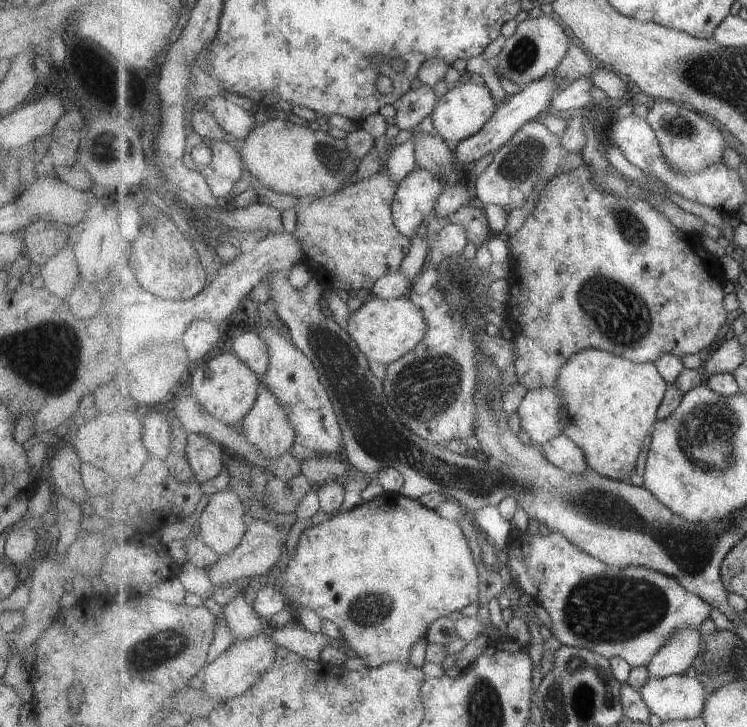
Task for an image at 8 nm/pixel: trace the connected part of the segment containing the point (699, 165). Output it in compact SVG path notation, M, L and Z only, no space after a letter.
M659 99L655 100L653 106L649 108L646 119L649 124L653 125L653 130L657 133L665 160L677 172L681 172L681 174L703 172L705 168L723 160L725 150L727 150L723 132L693 108L673 102L673 100Z

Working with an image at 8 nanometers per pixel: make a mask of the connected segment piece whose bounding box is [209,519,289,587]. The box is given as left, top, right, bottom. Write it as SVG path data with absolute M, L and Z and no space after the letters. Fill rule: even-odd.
M250 520L249 528L239 546L228 555L220 556L217 562L210 566L209 578L215 587L218 587L226 583L245 582L251 577L271 572L281 558L281 546L286 543L288 532L289 528L281 528L269 520Z

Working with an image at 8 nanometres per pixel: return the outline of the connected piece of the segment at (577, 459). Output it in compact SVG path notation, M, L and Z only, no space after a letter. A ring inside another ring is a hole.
M565 434L556 436L547 444L542 444L541 450L545 450L545 458L548 458L549 462L569 473L579 474L589 467L584 450Z

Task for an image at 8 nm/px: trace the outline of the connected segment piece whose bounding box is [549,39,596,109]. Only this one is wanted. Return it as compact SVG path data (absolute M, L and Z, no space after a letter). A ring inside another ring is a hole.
M575 39L572 40L565 60L554 71L555 78L559 78L559 88L557 88L551 104L549 104L549 109L553 106L557 95L563 92L572 82L575 82L578 78L590 76L595 64L596 60L593 56L589 56L589 53L587 54L586 48Z

